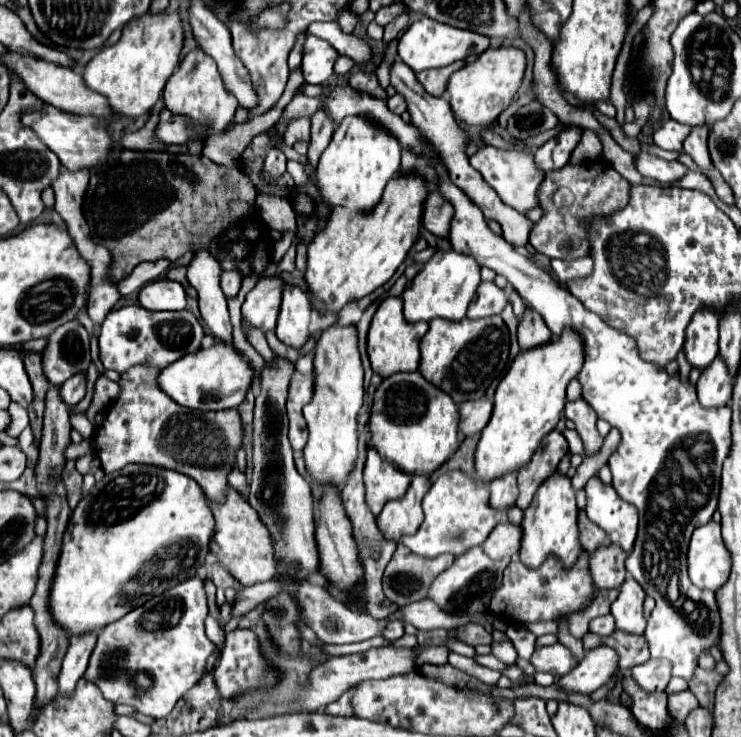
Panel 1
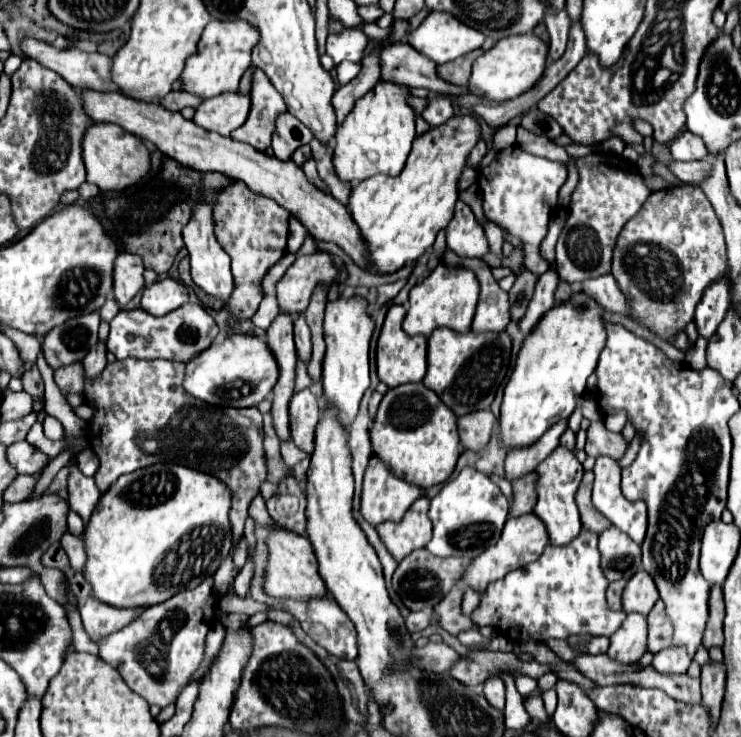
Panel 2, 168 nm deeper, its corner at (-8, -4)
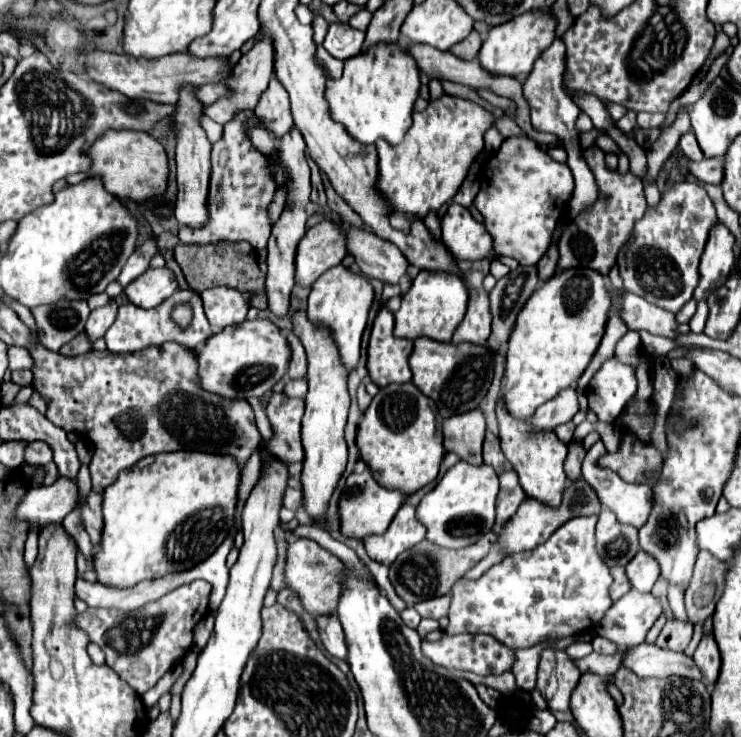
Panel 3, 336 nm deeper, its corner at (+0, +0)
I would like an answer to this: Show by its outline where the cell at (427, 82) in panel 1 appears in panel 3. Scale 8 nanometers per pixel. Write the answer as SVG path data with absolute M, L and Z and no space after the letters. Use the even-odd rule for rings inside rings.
M472 30L472 34L470 34L466 40L462 40L462 42L460 42L460 46L458 46L458 44L456 44L456 46L452 46L452 48L450 48L450 52L452 52L452 54L458 54L458 56L460 56L460 58L464 58L464 60L474 60L474 58L478 56L480 46L482 46L480 34L478 34L476 30Z

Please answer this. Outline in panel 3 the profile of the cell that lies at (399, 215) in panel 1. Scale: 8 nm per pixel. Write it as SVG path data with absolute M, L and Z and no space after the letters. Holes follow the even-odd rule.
M444 94L432 100L424 112L412 114L412 126L398 146L390 146L384 140L376 142L378 150L378 180L376 190L390 206L390 226L406 232L412 220L424 220L428 212L440 210L458 192L462 180L468 174L472 160L484 148L484 132L494 124L492 114L482 106Z

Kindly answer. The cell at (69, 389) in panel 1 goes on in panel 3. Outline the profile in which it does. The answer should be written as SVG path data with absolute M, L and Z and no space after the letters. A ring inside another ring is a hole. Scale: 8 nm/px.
M110 300L108 306L104 308L98 308L98 310L92 310L90 312L90 318L86 322L86 334L88 334L88 340L94 344L98 338L102 338L106 334L106 330L112 326L114 318L116 318L116 302Z

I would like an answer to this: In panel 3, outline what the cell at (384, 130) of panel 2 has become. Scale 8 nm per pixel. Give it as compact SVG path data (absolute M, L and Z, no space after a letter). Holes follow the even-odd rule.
M400 44L372 46L368 54L344 62L342 78L328 80L326 100L330 106L330 118L342 124L346 132L364 146L370 146L380 138L390 146L396 146L412 124L412 108L418 98L418 88L420 72L416 62L400 50Z

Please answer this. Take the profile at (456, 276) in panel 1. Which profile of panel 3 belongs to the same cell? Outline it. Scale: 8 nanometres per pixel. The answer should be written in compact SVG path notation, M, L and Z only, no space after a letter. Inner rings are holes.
M420 270L410 290L402 296L402 306L394 314L394 334L416 340L420 336L438 342L450 342L456 326L462 322L468 304L468 290L458 274L446 270Z

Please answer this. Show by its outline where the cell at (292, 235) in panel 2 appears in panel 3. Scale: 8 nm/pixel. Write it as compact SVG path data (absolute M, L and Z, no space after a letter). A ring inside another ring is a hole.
M294 128L292 132L288 132L284 138L280 138L278 142L280 146L276 146L278 150L278 162L282 164L282 168L288 172L288 180L286 180L286 206L278 218L278 222L272 228L272 236L268 240L268 274L266 274L266 298L268 298L268 310L274 316L286 316L288 308L290 308L290 292L294 288L294 254L296 254L296 246L300 242L300 238L306 232L306 220L308 220L308 212L306 212L306 204L310 202L310 168L306 162L306 144L302 134Z

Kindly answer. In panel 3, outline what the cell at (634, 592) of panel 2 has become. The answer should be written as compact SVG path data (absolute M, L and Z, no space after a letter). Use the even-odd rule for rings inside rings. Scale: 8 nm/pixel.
M640 550L636 554L636 558L632 558L632 562L628 562L626 576L628 576L628 580L630 580L634 590L650 592L654 582L660 576L660 568L658 568L658 562L650 554L644 554Z

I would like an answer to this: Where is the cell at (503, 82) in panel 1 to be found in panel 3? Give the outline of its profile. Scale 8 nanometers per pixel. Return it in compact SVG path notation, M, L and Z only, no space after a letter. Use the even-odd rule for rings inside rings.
M532 10L520 18L512 18L512 22L504 22L504 26L494 26L478 52L478 62L492 76L510 76L522 80L532 72L538 56L552 44L554 28L556 22L544 10Z

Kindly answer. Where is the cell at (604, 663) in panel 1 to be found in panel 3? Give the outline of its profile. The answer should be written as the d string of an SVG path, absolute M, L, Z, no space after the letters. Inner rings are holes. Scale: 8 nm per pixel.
M630 590L612 604L604 620L596 626L596 634L614 642L618 650L628 650L644 642L660 612L660 602L650 592L640 594Z

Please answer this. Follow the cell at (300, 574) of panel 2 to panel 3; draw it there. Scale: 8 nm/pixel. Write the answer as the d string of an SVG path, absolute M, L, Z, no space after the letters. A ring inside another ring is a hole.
M296 538L288 544L286 550L286 570L284 570L284 582L288 588L294 590L294 594L300 598L304 610L312 616L320 614L332 614L336 610L336 602L340 598L340 576L344 572L342 562L324 550L320 544L308 538Z

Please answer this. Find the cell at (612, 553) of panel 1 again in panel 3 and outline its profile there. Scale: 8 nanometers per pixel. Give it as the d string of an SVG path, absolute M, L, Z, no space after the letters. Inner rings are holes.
M602 510L598 514L596 524L596 550L604 564L626 566L638 548L638 530L626 524L620 524L610 510Z

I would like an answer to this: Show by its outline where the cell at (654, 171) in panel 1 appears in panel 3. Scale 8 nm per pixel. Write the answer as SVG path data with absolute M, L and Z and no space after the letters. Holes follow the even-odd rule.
M704 158L700 162L688 162L688 172L706 184L720 184L724 176L722 158Z

